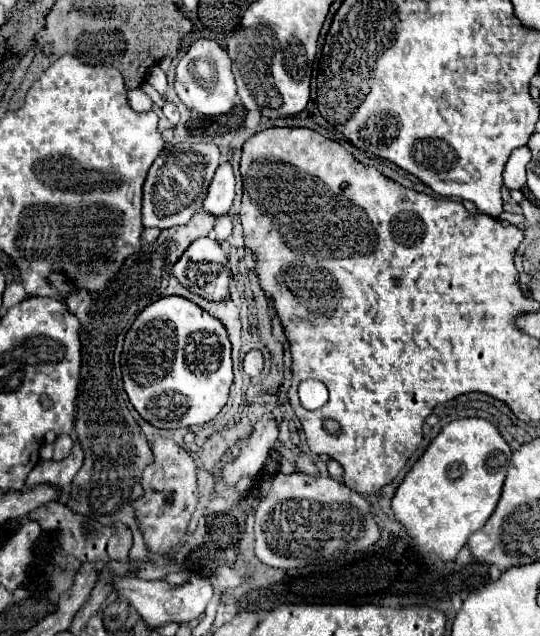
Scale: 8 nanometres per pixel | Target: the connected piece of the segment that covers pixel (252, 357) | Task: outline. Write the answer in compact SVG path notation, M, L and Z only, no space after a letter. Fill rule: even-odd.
M257 350L247 352L245 358L243 358L243 370L245 370L245 374L249 378L257 378L259 372L263 370L263 356L261 356L261 352L257 352Z

